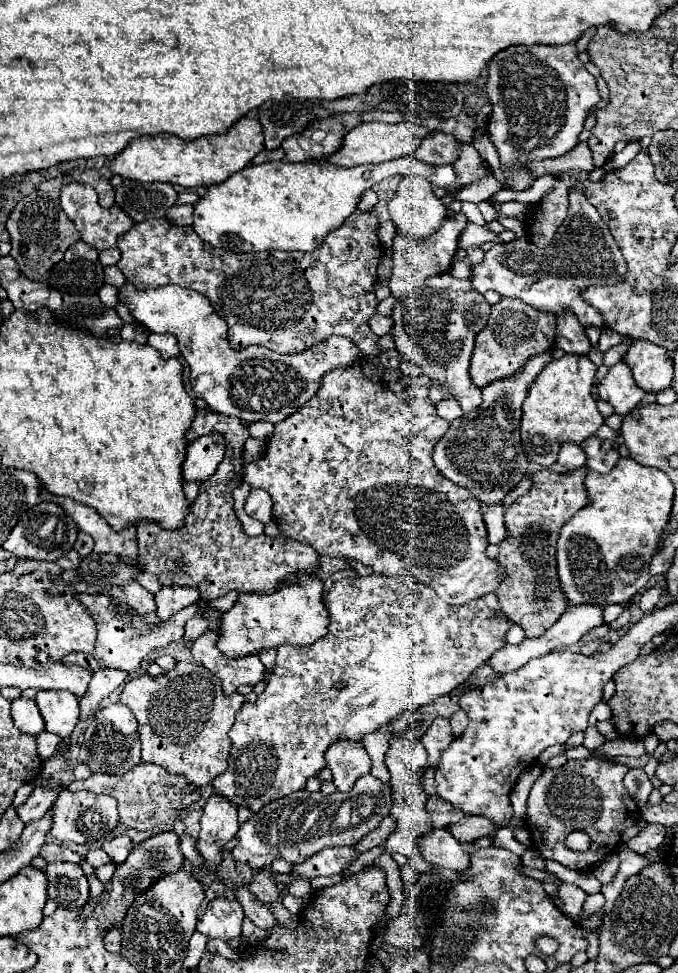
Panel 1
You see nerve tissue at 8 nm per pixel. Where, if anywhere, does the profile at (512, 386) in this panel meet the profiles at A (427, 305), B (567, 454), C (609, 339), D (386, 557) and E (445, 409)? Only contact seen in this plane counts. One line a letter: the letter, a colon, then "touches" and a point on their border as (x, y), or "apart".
A: touches (480, 404)
B: apart
C: apart
D: touches (446, 477)
E: touches (457, 417)

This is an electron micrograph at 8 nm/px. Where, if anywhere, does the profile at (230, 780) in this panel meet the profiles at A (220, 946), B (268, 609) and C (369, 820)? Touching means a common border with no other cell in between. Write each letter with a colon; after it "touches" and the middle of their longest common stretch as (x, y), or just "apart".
A: apart
B: touches (317, 639)
C: touches (278, 799)

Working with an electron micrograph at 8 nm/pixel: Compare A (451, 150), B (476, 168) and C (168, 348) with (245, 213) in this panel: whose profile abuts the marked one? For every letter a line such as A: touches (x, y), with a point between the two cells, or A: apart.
A: touches (432, 164)
B: touches (449, 185)
C: apart

